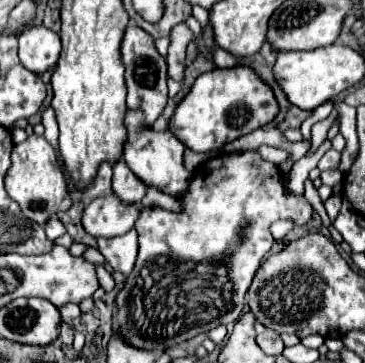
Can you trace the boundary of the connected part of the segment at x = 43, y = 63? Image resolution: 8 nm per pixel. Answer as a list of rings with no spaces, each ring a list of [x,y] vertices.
[[[31,26],[19,36],[21,64],[35,74],[53,68],[59,58],[59,52],[61,52],[59,34],[45,26]]]

